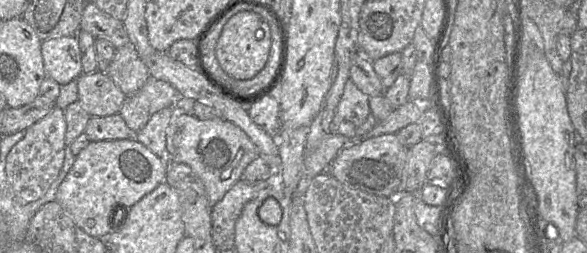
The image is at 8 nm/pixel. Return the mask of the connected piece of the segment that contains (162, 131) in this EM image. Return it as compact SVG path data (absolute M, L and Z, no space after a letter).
M166 107L151 115L143 129L135 138L161 158L167 158L166 129L177 112L174 107Z

